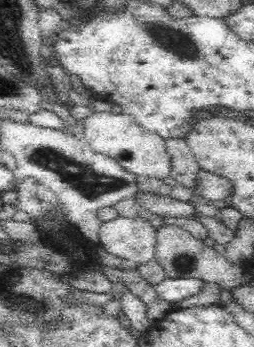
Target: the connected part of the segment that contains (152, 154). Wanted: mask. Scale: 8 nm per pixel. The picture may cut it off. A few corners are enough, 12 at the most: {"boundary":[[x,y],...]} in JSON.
{"boundary":[[97,112],[78,133],[130,173],[163,180],[172,153],[126,113]]}

